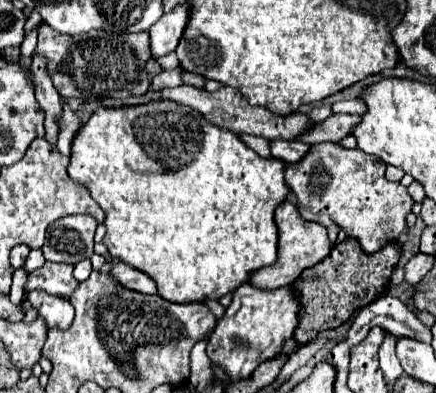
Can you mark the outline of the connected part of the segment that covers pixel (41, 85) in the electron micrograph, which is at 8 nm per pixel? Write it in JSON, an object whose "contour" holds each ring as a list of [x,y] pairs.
{"contour":[[[34,57],[32,61],[32,73],[36,79],[36,99],[46,115],[46,139],[52,147],[56,147],[56,139],[60,135],[58,117],[62,117],[62,99],[58,91],[54,89],[52,81],[46,77],[46,65],[44,57]]]}

